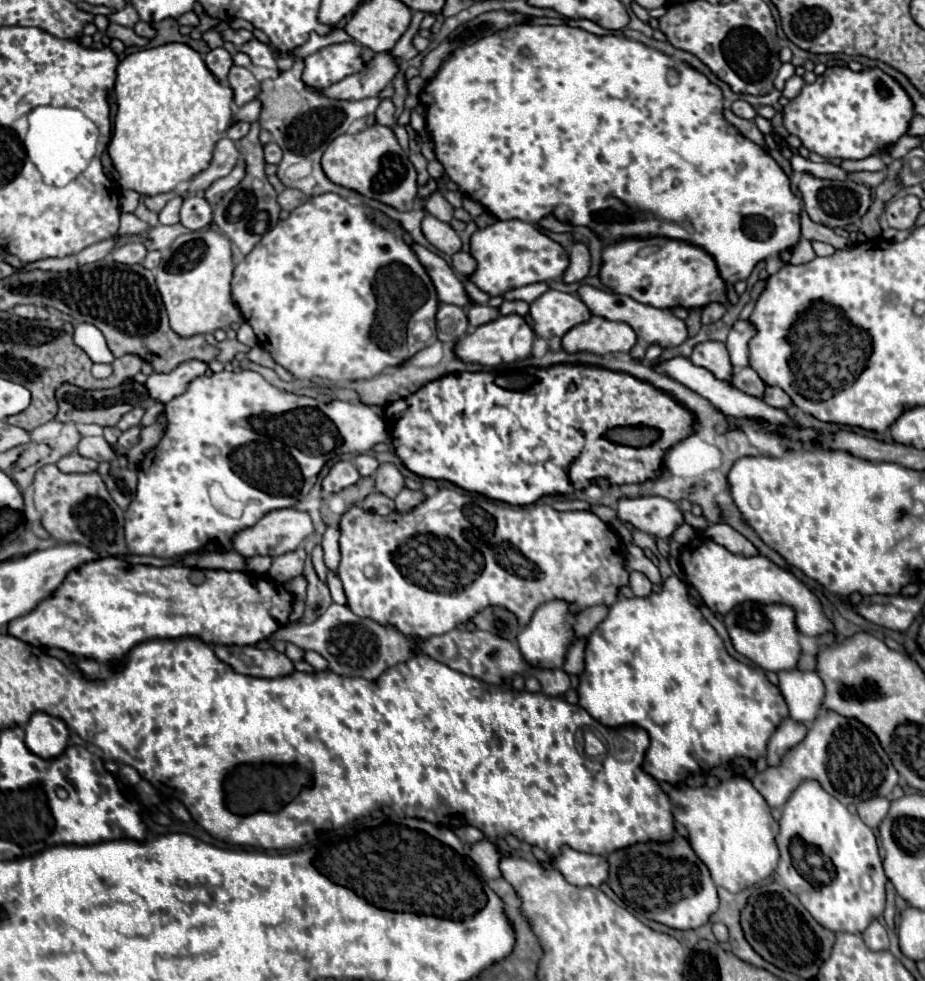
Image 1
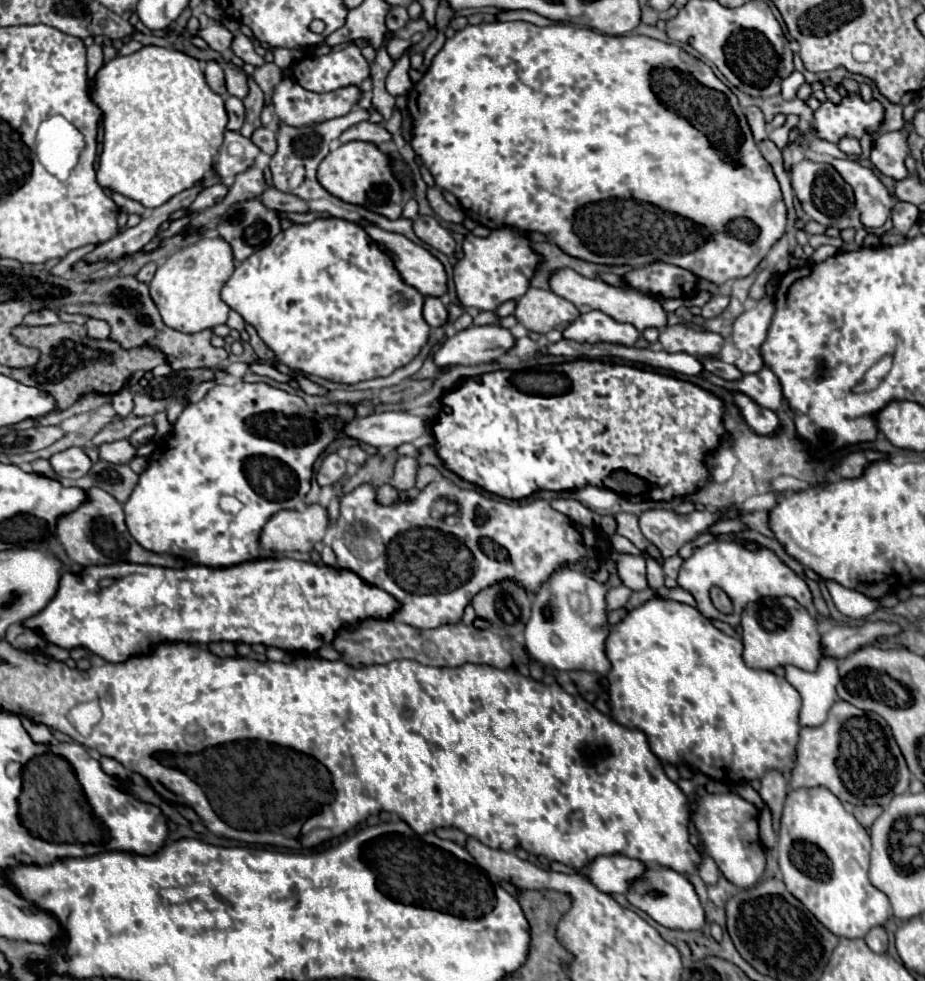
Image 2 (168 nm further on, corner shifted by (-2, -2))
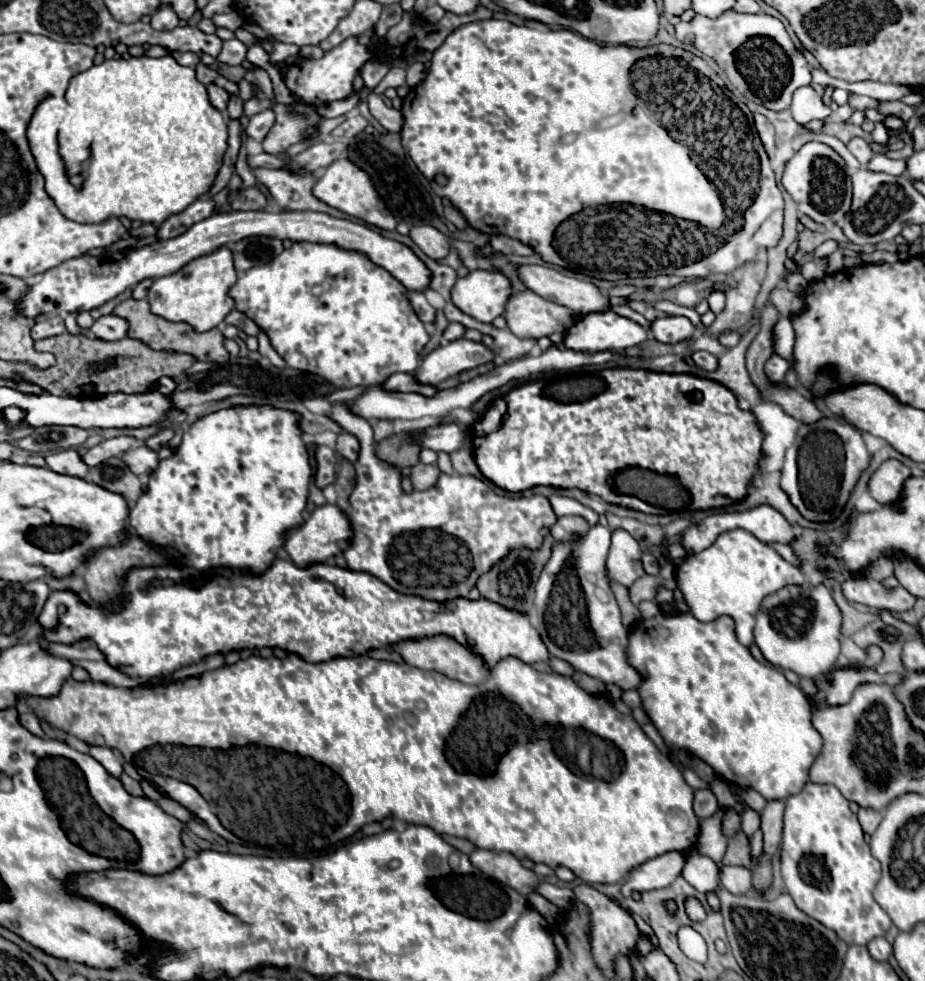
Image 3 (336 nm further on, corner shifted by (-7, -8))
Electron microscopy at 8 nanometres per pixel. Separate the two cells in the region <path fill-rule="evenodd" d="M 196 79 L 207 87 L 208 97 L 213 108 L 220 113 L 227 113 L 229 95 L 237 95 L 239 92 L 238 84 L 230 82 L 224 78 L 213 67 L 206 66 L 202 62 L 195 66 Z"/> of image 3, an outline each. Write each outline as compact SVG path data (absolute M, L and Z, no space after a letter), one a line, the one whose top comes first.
M200 62L195 66L195 71L196 79L198 79L201 84L204 84L205 87L208 87L209 84L216 84L219 88L224 88L226 92L229 92L229 95L237 95L239 93L238 84L224 78L224 76L219 74L219 72L216 72L213 67L206 66Z
M209 84L207 91L212 107L219 110L220 113L226 114L229 92L226 92L224 88L219 88L219 86L216 86L216 84Z

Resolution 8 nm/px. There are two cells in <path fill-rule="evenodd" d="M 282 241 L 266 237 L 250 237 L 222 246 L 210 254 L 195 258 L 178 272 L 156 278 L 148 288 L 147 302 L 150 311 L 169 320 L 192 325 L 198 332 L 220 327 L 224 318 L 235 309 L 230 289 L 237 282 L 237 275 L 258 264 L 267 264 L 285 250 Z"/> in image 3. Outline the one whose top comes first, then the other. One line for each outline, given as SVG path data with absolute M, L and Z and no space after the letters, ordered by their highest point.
M250 237L227 245L232 251L237 275L258 264L267 264L285 250L282 241L266 237Z
M222 246L210 254L195 258L178 272L162 278L156 278L148 288L147 302L150 311L169 320L192 325L198 332L206 332L220 327L224 318L235 309L235 300L230 289L237 282L233 254L227 246Z

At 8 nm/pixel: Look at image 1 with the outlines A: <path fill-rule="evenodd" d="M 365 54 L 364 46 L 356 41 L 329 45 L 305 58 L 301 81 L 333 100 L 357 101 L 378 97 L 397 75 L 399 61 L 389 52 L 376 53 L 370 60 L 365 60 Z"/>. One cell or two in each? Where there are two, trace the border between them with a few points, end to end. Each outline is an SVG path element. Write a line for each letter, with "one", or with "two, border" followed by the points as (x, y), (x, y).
A: two, border (366, 60), (364, 66), (356, 73), (349, 74), (327, 87), (317, 90)

